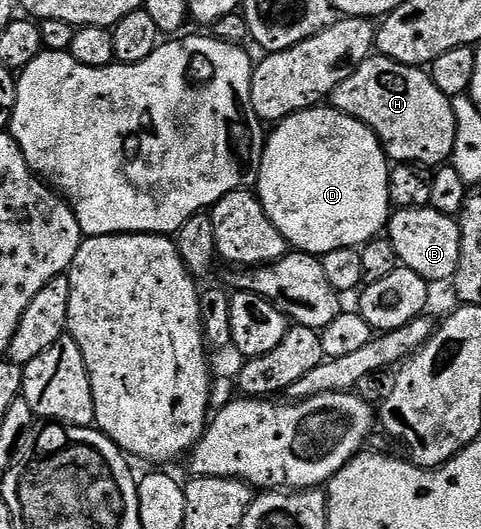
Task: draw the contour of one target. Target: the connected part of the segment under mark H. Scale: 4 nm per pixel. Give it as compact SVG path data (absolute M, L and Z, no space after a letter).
M373 53L366 61L362 61L362 65L358 65L354 73L350 73L350 77L346 77L346 81L342 81L332 90L330 103L336 110L366 124L380 139L385 155L393 164L410 163L436 169L451 160L456 140L456 118L452 99L444 95L438 85L434 85L427 70L402 65L385 55Z

